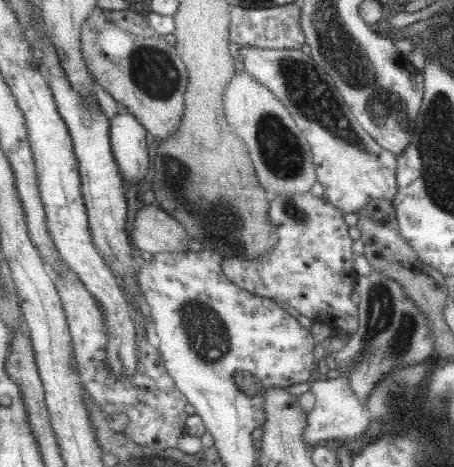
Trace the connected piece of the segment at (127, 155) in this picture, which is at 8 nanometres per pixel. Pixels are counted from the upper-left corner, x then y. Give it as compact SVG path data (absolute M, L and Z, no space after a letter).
M122 105L117 107L117 113L110 119L109 140L112 153L117 161L122 177L126 182L140 182L148 168L146 154L146 131L144 126Z

